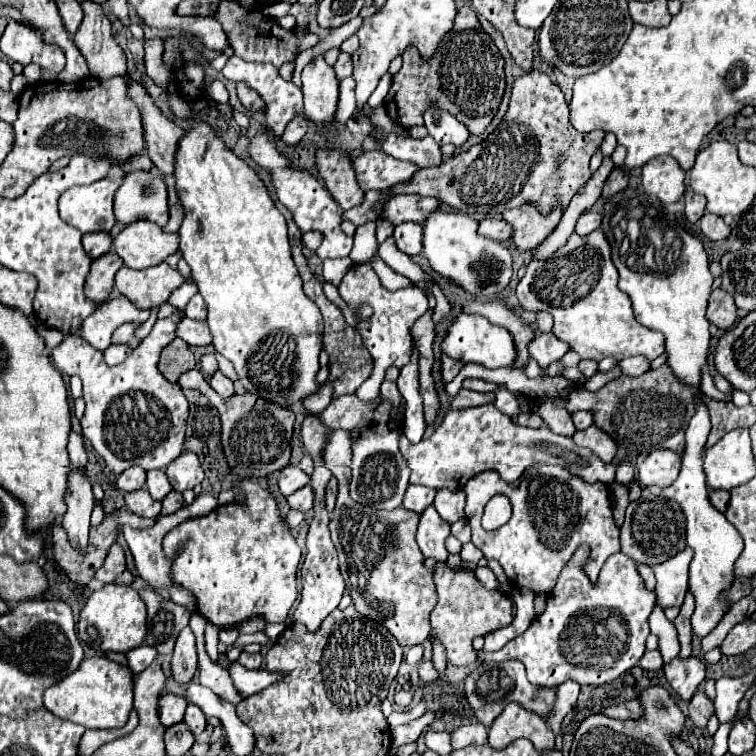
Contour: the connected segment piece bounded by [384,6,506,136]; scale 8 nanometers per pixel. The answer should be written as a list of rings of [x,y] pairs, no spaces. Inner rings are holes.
[[[470,6],[458,10],[454,28],[444,34],[432,58],[422,58],[416,46],[408,46],[402,58],[404,64],[384,98],[384,108],[398,126],[412,128],[424,124],[424,112],[436,104],[438,110],[450,112],[458,122],[462,122],[470,134],[484,134],[502,102],[506,76],[502,54],[480,26]]]

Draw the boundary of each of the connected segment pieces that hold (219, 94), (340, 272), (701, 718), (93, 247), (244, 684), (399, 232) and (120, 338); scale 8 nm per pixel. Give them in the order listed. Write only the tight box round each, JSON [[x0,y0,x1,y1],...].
[[206,80,229,103],[322,258,354,284],[688,690,714,730],[82,232,112,258],[230,662,280,698],[392,222,422,256],[112,324,134,344]]

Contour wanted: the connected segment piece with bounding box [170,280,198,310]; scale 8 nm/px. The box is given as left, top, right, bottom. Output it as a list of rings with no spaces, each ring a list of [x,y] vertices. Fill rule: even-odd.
[[[188,280],[188,282],[184,282],[178,290],[174,290],[174,294],[170,296],[170,304],[176,306],[176,308],[180,308],[180,310],[184,310],[186,304],[190,302],[190,298],[192,298],[196,292],[198,292],[198,290],[196,290],[196,282],[194,282],[194,280]]]

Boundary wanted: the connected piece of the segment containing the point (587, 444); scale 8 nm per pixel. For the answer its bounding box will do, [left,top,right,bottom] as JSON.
[572,426,618,462]

